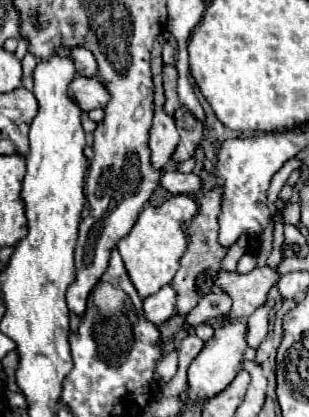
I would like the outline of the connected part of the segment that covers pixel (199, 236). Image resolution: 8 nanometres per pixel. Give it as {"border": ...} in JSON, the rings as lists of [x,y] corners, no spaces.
{"border":[[[214,186],[197,200],[198,214],[192,218],[188,224],[188,250],[180,260],[180,268],[172,280],[172,286],[178,292],[178,302],[176,302],[176,312],[178,314],[188,314],[204,294],[212,292],[214,286],[214,276],[222,270],[222,260],[228,254],[228,248],[220,248],[218,244],[218,214],[220,214],[220,186]]]}

